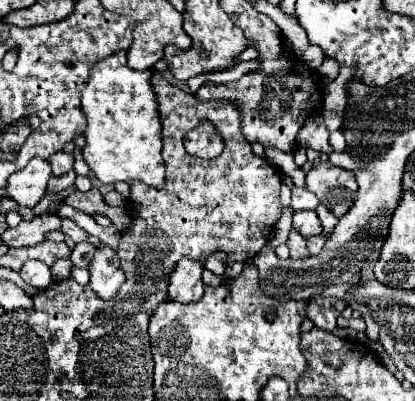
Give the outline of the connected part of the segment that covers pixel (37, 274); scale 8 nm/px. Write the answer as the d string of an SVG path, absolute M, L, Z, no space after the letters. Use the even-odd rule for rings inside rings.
M26 261L24 267L20 269L20 277L26 285L36 287L36 289L44 289L52 283L52 275L50 275L50 267L40 263L40 261Z

